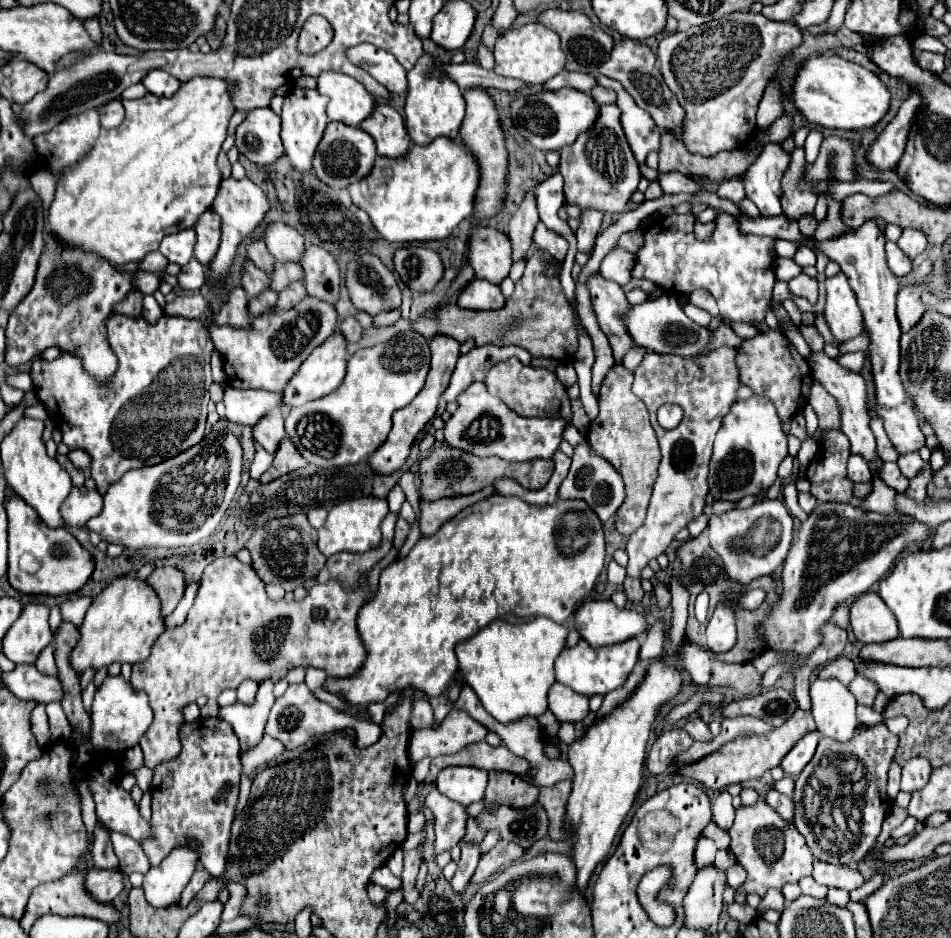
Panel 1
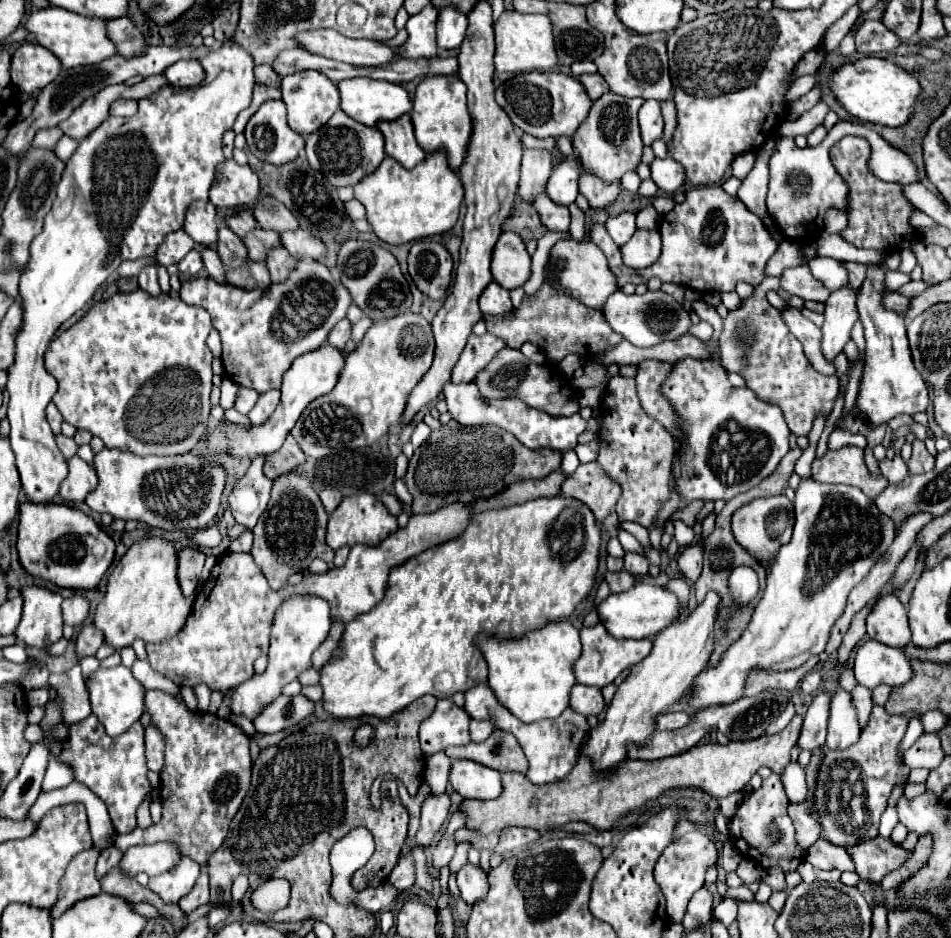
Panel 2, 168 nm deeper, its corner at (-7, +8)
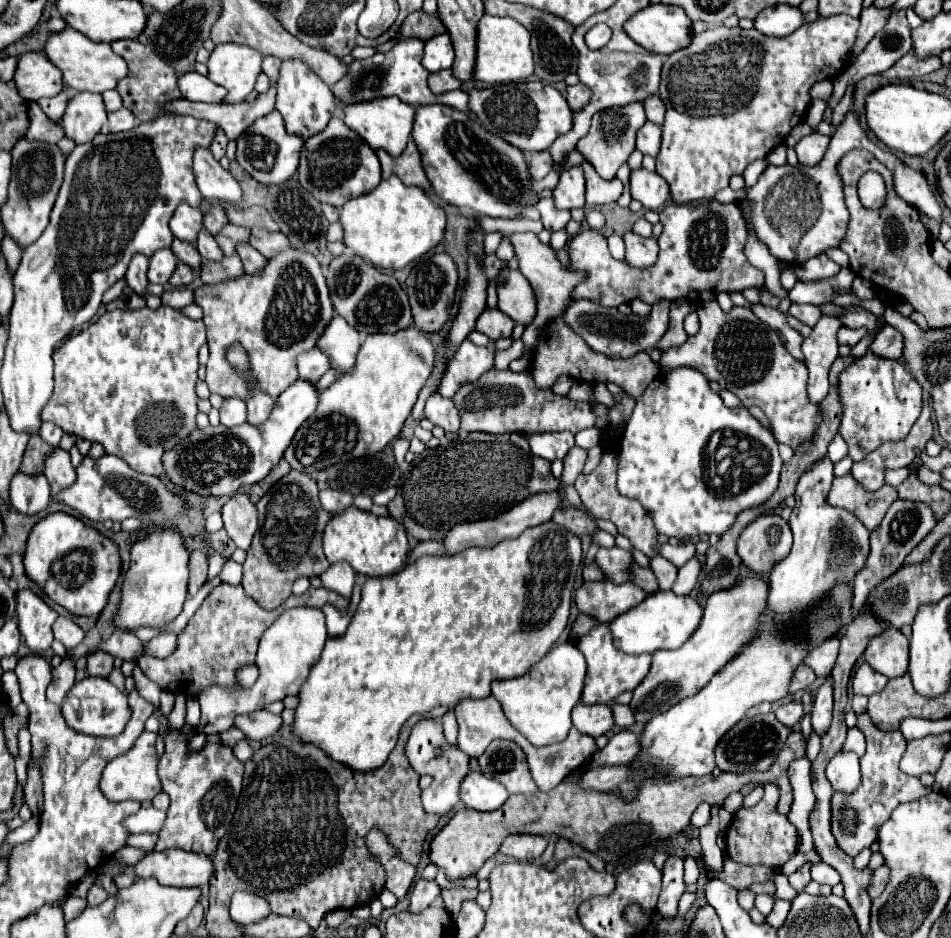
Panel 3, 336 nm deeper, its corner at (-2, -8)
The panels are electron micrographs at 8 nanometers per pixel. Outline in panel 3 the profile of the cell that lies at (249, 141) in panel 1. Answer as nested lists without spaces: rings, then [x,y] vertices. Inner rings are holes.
[[[277,110],[259,118],[249,126],[249,130],[237,140],[237,162],[245,168],[257,182],[261,184],[281,184],[291,178],[299,164],[299,152],[303,148],[303,140],[299,136],[291,136],[285,132],[283,118]]]

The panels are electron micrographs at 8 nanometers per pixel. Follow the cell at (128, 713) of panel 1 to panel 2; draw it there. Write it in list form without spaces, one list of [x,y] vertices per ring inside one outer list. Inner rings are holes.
[[[126,666],[98,668],[90,676],[86,676],[84,682],[86,682],[86,690],[88,690],[92,712],[104,724],[108,736],[112,736],[112,738],[120,736],[134,722],[140,720],[140,716],[144,712],[144,692],[146,692],[146,688],[132,676],[130,668],[126,668]]]

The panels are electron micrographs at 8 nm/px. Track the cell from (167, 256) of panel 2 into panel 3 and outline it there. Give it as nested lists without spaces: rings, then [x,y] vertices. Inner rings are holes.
[[[163,248],[161,252],[155,252],[149,260],[149,282],[167,284],[173,274],[173,268],[177,264],[179,264],[179,260],[171,248]]]

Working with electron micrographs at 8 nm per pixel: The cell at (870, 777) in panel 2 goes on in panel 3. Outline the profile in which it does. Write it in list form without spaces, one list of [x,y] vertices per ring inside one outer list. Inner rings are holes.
[[[859,716],[857,726],[863,728],[867,738],[867,752],[861,758],[861,784],[857,792],[851,792],[849,796],[833,792],[831,798],[831,832],[837,840],[837,846],[849,856],[857,856],[863,848],[869,848],[877,840],[879,826],[891,816],[893,808],[903,802],[919,800],[931,792],[929,788],[921,786],[919,778],[907,776],[899,770],[899,760],[907,746],[901,732],[881,732],[867,716]]]

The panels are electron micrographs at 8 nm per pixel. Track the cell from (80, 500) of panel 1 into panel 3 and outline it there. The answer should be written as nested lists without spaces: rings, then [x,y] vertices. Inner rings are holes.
[[[57,448],[45,460],[45,476],[51,484],[53,496],[57,496],[57,492],[61,492],[63,488],[69,488],[69,484],[73,484],[73,480],[75,480],[75,468],[71,466],[69,452]]]

